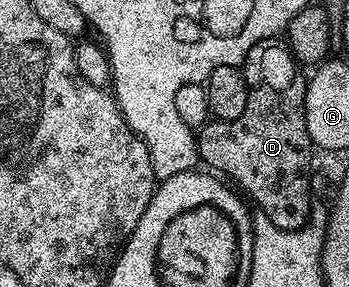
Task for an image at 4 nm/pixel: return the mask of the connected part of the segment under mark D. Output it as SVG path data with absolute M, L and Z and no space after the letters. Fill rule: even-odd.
M272 38L252 45L244 62L248 85L248 105L244 105L244 113L230 123L211 121L196 135L199 160L203 164L206 162L211 172L241 188L252 203L254 198L253 206L266 214L265 222L269 226L285 231L295 231L306 225L312 198L312 144L305 125L308 79L298 70L300 64L285 42Z

